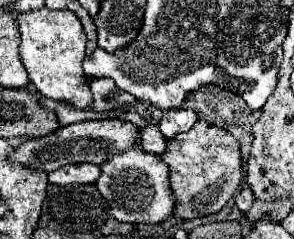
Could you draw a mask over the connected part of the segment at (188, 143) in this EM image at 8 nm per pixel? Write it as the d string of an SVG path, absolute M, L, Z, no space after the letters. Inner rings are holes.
M198 120L190 132L168 138L166 152L160 154L160 160L170 168L170 186L176 200L174 218L190 220L220 212L242 182L240 144L232 134L204 120Z

